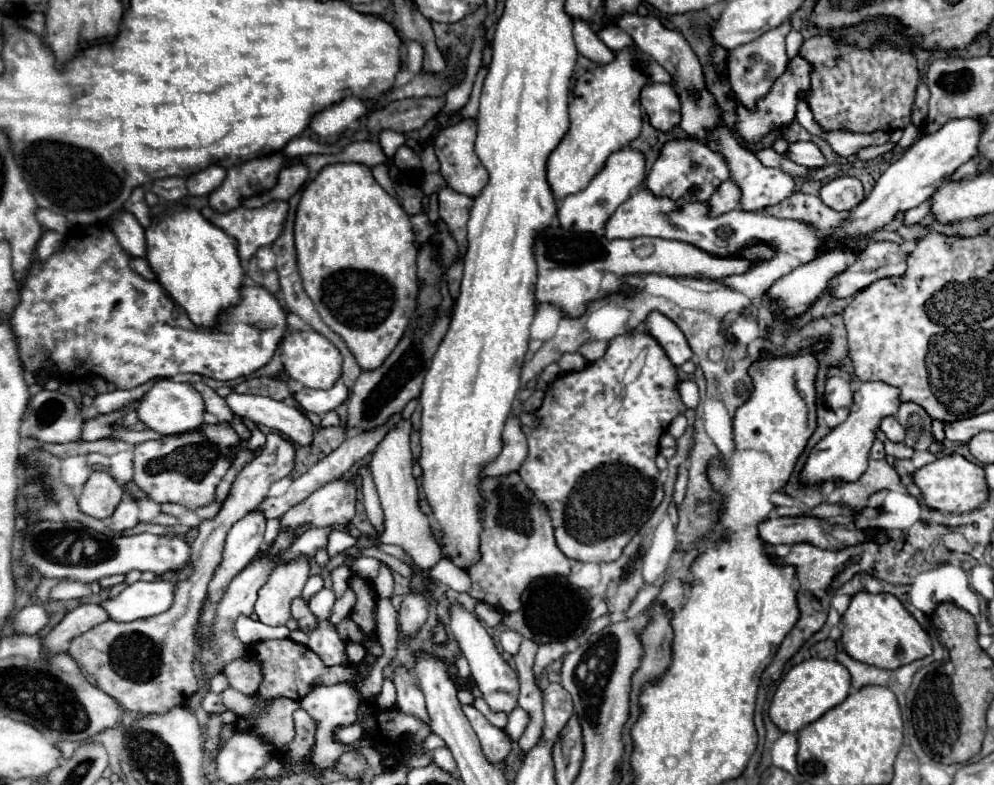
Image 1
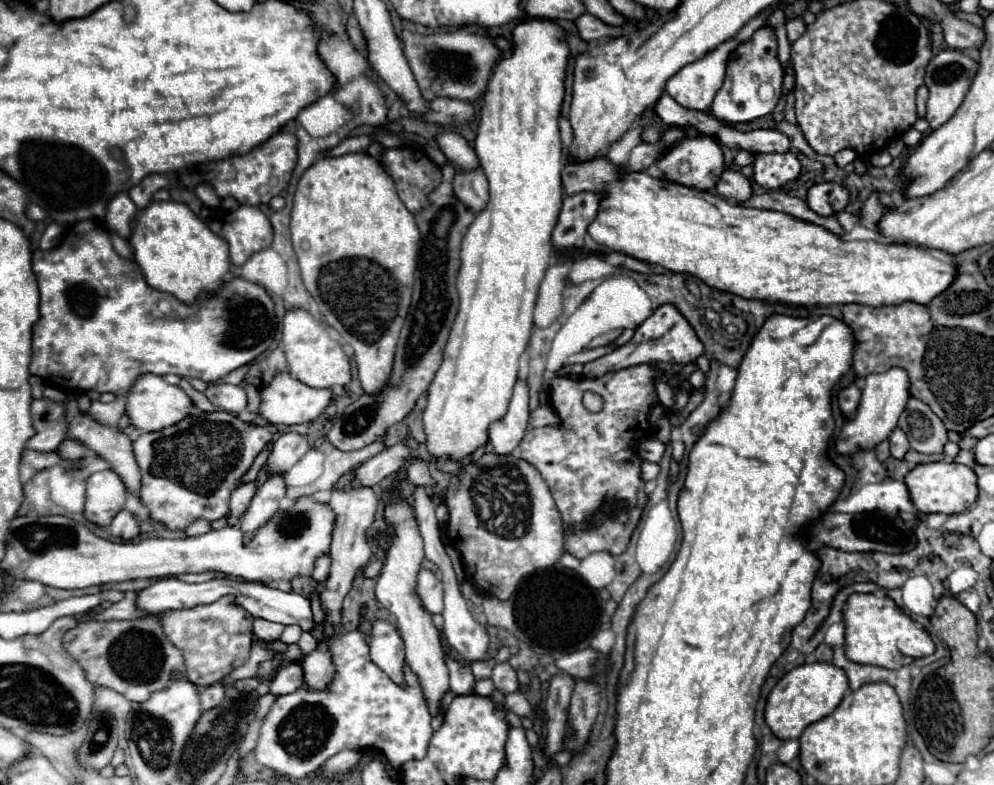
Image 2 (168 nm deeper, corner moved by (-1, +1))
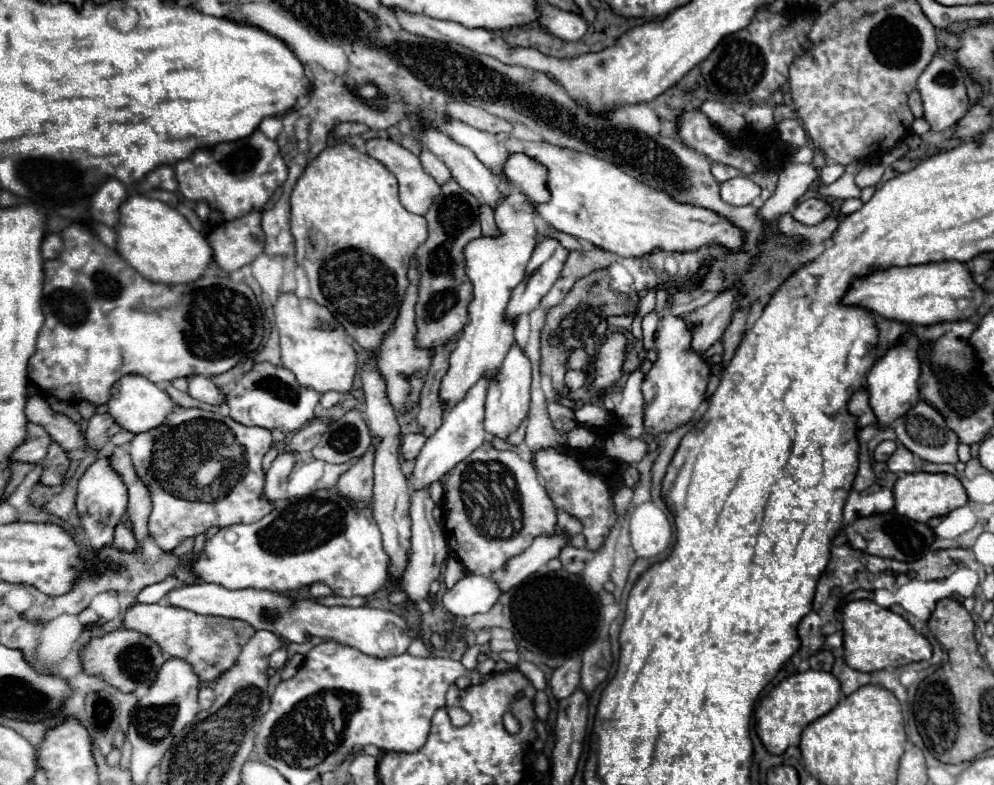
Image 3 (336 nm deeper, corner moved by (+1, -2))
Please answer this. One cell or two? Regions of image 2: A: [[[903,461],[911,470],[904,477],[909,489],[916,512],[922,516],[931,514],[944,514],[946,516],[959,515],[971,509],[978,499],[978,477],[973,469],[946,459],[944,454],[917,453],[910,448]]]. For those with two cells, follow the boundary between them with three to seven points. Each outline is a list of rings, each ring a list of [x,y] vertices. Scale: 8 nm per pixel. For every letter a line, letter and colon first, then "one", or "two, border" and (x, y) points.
A: two, border (945, 459), (920, 463), (911, 468)

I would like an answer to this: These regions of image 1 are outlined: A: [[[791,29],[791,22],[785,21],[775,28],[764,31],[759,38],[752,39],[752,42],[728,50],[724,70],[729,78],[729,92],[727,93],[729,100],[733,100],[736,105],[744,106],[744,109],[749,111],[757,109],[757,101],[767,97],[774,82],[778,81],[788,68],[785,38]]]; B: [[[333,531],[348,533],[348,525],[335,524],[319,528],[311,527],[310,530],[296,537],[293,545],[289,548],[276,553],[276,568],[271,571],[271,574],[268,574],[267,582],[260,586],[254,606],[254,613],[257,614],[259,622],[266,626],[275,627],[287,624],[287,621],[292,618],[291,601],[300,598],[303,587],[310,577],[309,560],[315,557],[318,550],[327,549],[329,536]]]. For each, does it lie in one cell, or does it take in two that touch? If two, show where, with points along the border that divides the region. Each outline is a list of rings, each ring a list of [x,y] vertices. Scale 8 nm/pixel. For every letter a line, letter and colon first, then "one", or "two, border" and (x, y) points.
A: one
B: two, border (308, 561), (301, 557), (276, 566)

